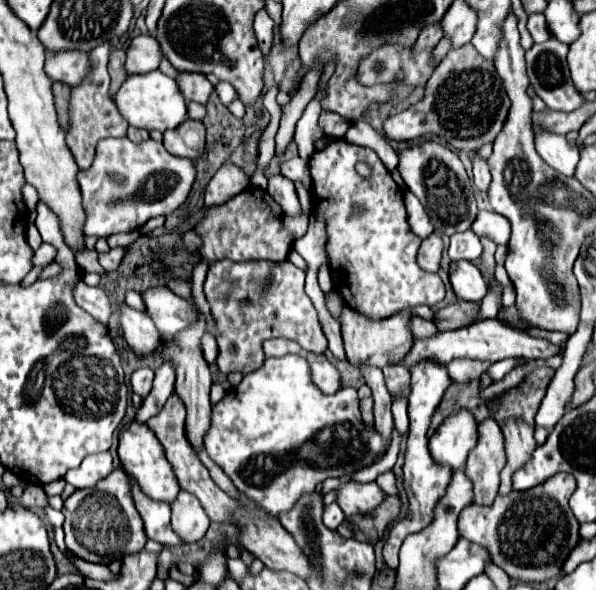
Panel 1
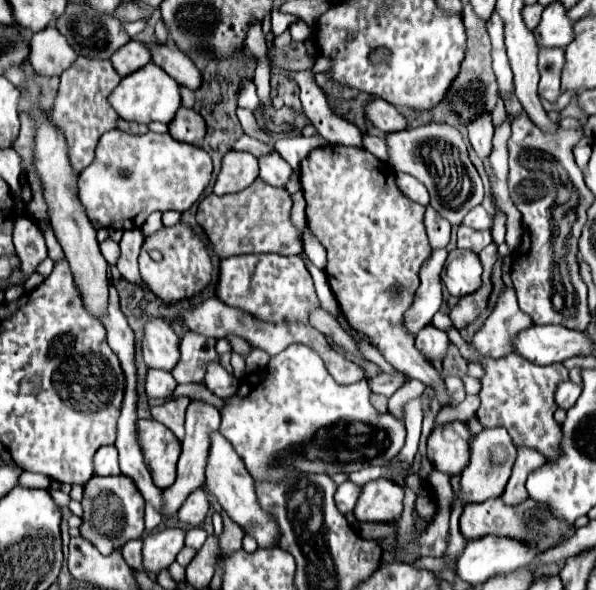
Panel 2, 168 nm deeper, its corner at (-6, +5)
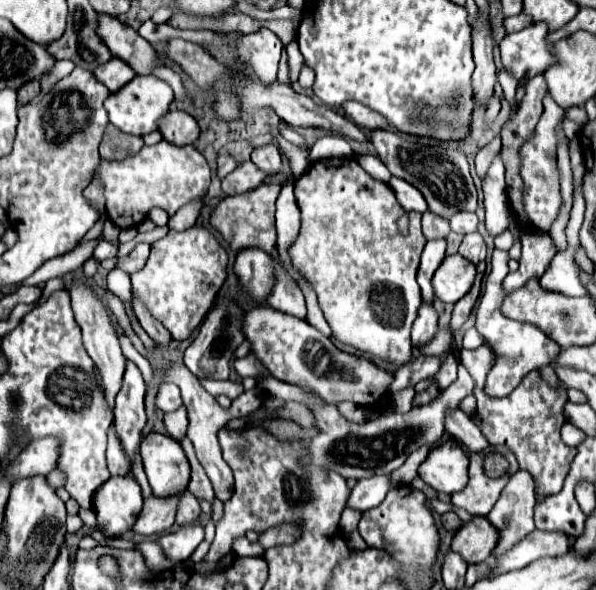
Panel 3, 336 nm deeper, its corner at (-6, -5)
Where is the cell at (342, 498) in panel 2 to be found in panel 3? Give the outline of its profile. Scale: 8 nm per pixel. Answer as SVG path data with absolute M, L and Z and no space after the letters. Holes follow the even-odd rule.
M373 476L359 480L347 498L347 508L365 512L383 502L387 492L389 492L389 476Z

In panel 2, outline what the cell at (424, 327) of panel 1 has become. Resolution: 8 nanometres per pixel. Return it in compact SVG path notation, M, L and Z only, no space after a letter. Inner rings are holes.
M449 330L449 340L459 348L461 356L467 362L477 362L483 368L483 378L481 378L481 406L477 410L477 418L483 428L495 428L503 426L515 446L525 446L525 448L535 448L541 452L547 460L557 460L561 456L561 424L555 422L553 412L557 410L555 404L555 390L557 386L567 380L567 368L563 364L551 364L551 366L537 366L529 360L525 360L519 354L509 354L501 360L489 360L477 354L477 350L465 342L457 330Z

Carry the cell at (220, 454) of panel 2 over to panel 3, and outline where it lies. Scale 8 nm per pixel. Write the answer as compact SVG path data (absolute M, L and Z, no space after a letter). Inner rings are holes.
M169 362L165 366L165 374L163 374L163 382L173 382L179 386L181 390L181 398L183 398L183 406L187 408L187 416L189 416L189 430L187 430L187 438L193 442L195 446L195 454L201 462L201 466L205 468L213 490L215 490L215 498L219 498L221 502L227 502L233 494L233 472L229 468L229 464L223 460L221 454L221 446L217 440L217 432L233 418L245 418L249 414L253 414L259 406L261 400L257 396L255 390L245 390L239 398L235 398L235 402L229 408L221 408L217 404L217 400L199 384L199 380L191 374L191 370L185 364L177 364L177 362Z

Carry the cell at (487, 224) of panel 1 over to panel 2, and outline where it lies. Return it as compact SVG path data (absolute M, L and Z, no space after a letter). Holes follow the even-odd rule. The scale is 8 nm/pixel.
M477 206L463 218L463 224L469 228L475 228L475 230L485 230L485 228L493 226L493 216L489 216L483 210L483 206Z

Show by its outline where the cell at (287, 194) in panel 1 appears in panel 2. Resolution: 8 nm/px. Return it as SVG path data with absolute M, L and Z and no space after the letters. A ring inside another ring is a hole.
M271 152L269 156L265 154L259 158L259 176L267 184L273 184L277 188L285 188L291 172L293 172L291 166L277 152Z

